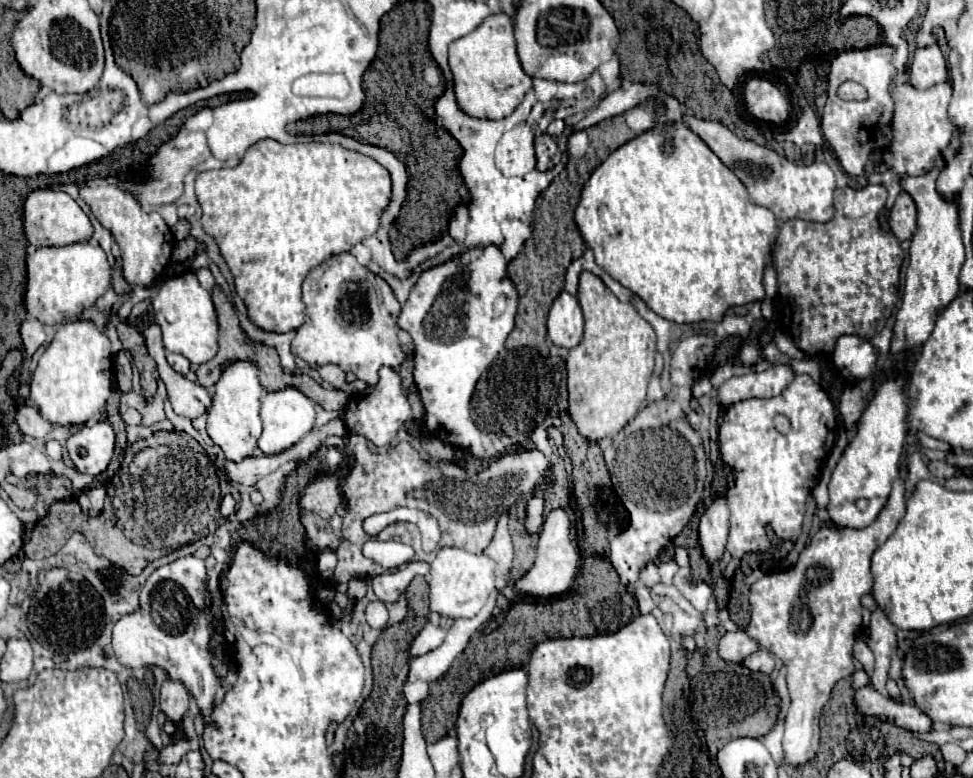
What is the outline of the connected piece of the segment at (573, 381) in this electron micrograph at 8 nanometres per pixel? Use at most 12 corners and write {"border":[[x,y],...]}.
{"border":[[589,271],[567,357],[579,433],[615,437],[643,405],[655,331]]}

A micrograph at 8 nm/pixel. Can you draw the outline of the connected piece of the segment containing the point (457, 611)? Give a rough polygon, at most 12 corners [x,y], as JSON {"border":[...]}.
{"border":[[439,549],[431,611],[475,617],[493,589],[493,561]]}

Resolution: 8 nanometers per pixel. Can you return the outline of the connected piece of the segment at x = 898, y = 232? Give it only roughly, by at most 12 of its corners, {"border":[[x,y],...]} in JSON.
{"border":[[907,193],[891,209],[891,231],[899,241],[913,237],[917,209]]}

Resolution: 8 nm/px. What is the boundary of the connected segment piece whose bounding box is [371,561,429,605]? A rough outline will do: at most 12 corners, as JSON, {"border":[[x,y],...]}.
{"border":[[409,561],[395,573],[373,577],[379,599],[395,603],[415,575],[429,573],[427,563]]}

